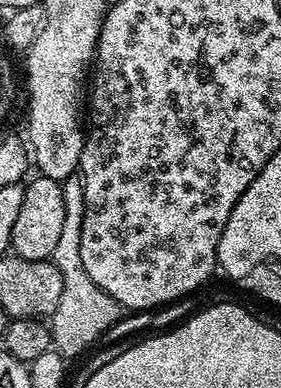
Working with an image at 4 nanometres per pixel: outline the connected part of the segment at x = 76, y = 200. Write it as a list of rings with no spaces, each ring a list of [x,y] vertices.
[[[80,171],[73,172],[66,180],[61,181],[63,190],[63,231],[51,257],[61,274],[63,274],[63,294],[59,298],[59,306],[55,306],[51,317],[53,348],[62,357],[77,356],[84,348],[100,341],[113,324],[123,316],[120,304],[111,298],[83,270],[83,258],[79,255],[79,238],[83,238],[83,210],[85,209],[85,187],[81,181]]]

